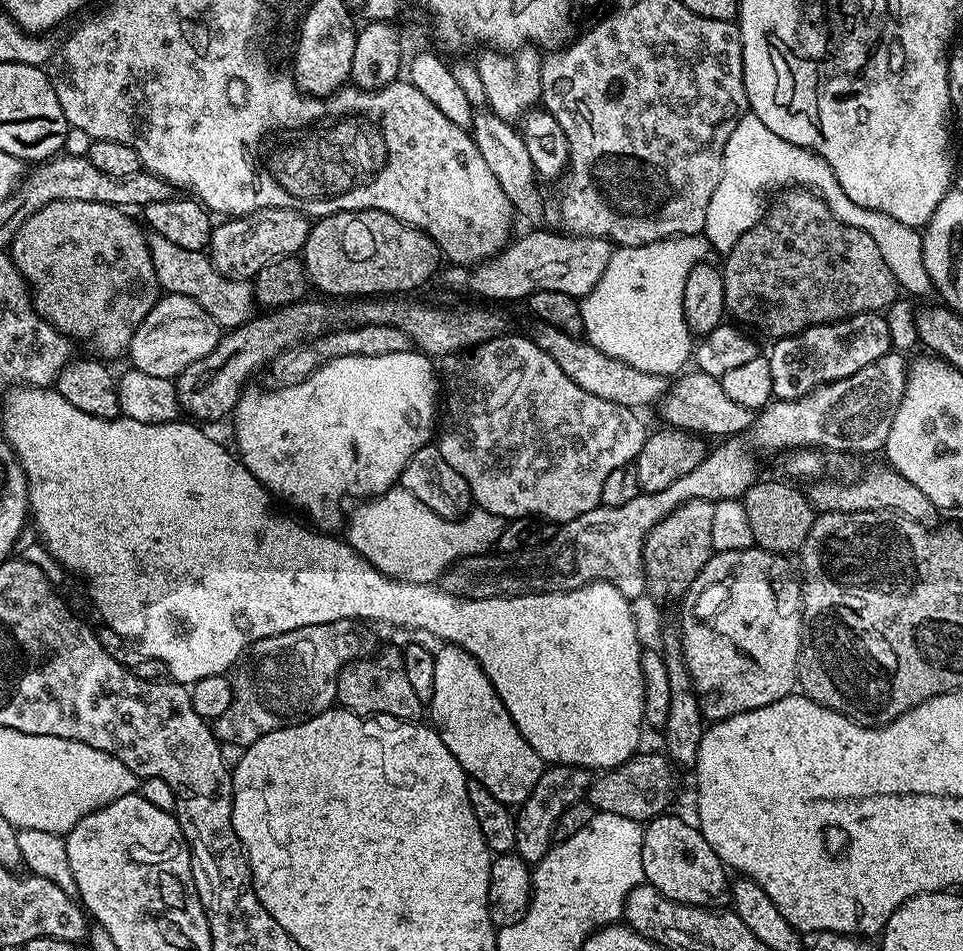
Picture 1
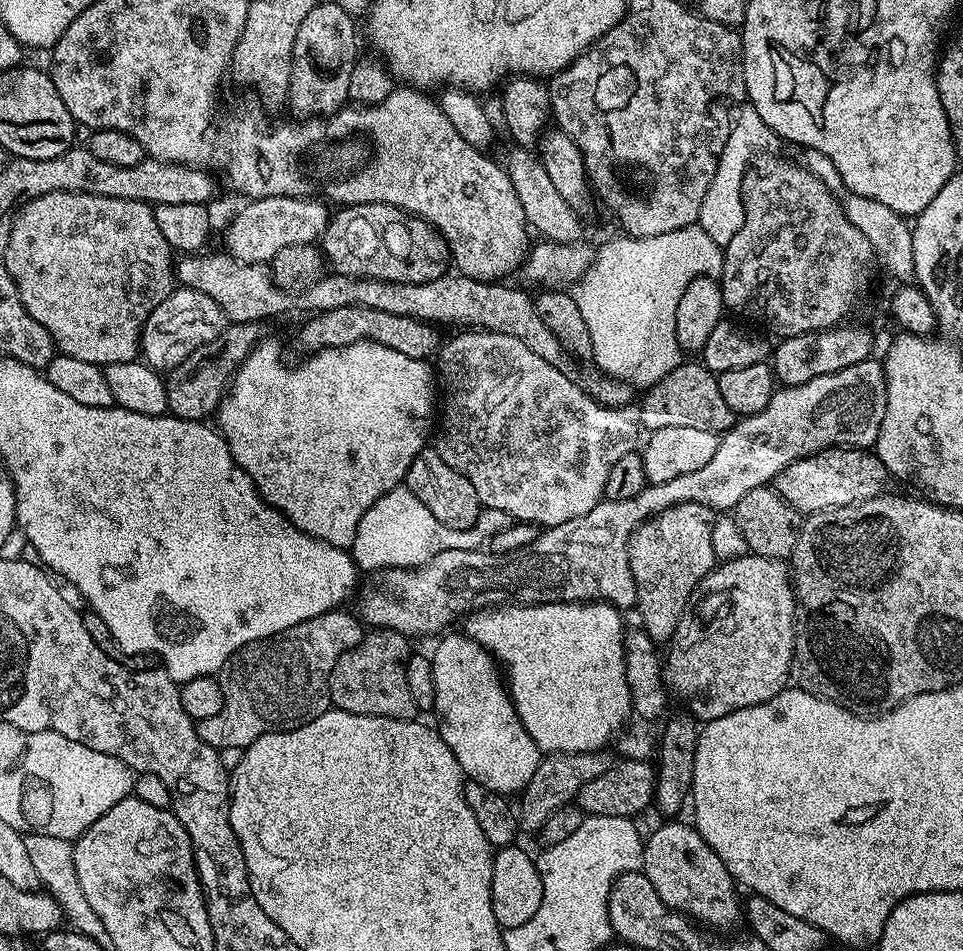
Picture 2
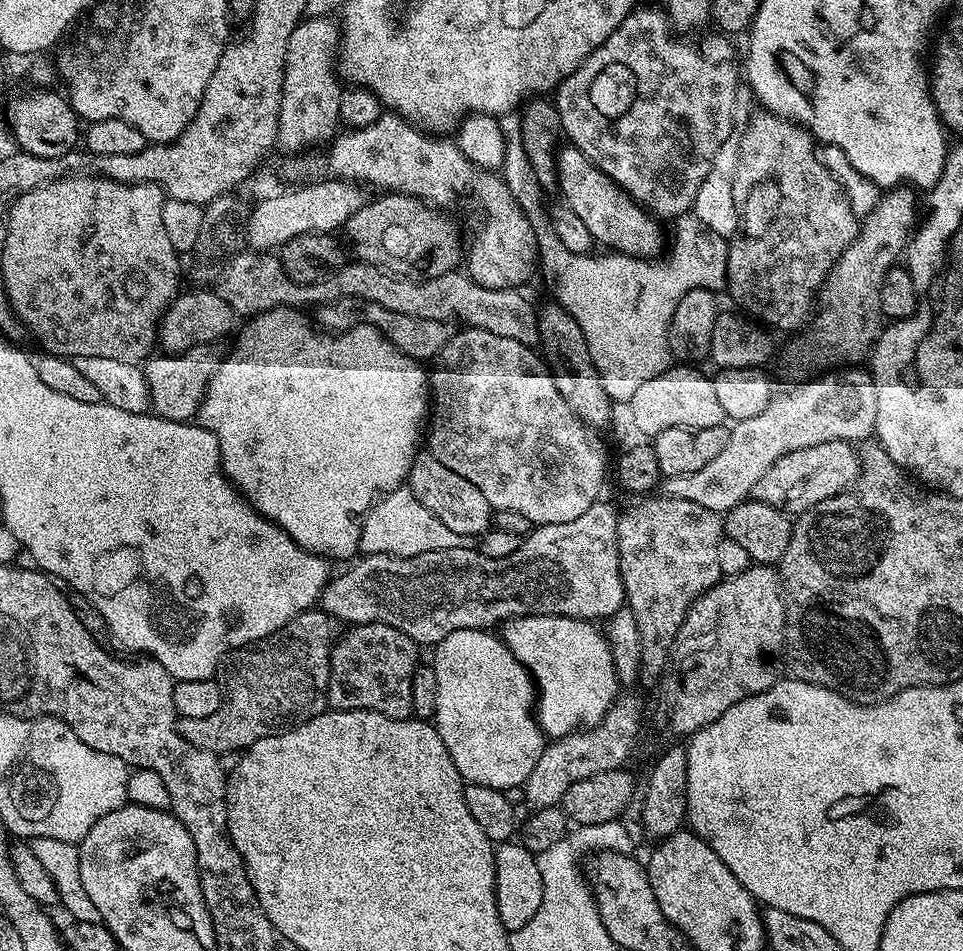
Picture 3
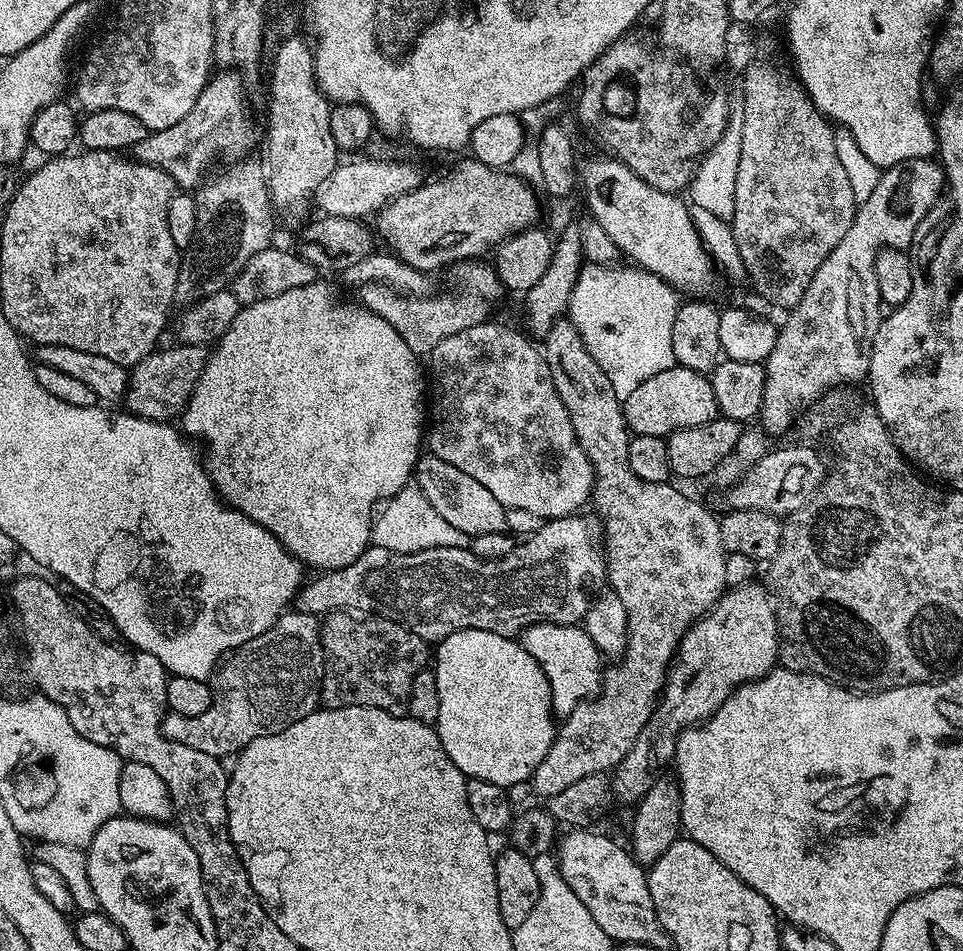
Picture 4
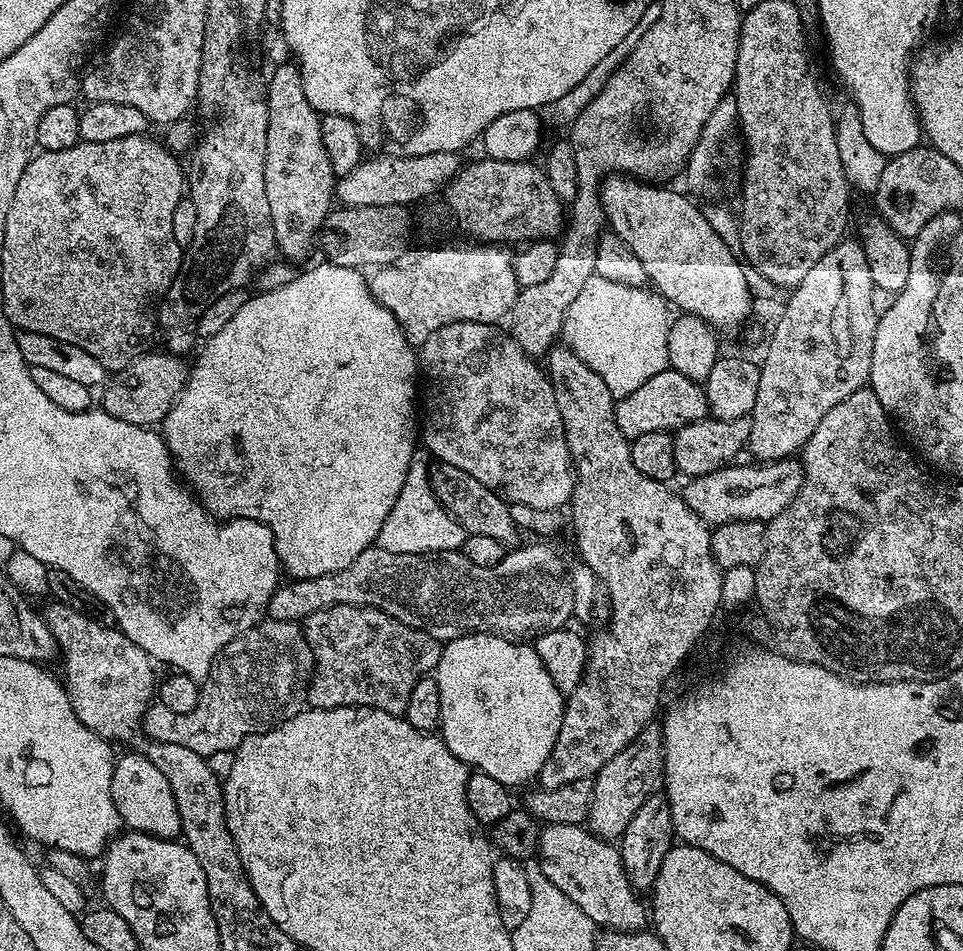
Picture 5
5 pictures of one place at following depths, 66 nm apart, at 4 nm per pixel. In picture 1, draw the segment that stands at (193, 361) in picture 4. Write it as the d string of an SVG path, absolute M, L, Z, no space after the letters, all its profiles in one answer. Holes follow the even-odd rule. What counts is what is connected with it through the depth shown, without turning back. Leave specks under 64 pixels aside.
M305 298L300 301L299 304L286 304L283 305L279 310L272 310L269 311L267 314L268 316L260 316L261 314L253 315L252 319L247 320L242 326L238 326L237 328L233 328L231 330L225 331L223 335L221 335L220 341L218 342L218 346L214 346L214 350L210 350L210 354L206 354L206 358L198 358L198 362L190 362L190 366L186 366L186 370L182 370L182 374L180 376L175 377L174 383L176 386L176 393L178 394L178 398L180 399L180 406L181 409L185 413L188 412L193 421L201 422L200 420L224 420L233 415L236 410L236 403L240 400L240 395L244 392L245 388L249 387L250 381L248 380L251 378L252 375L255 374L259 368L267 369L269 365L271 365L273 358L278 355L279 352L284 352L288 348L297 347L305 341L309 339L309 337L315 338L317 336L325 336L328 332L334 332L337 328L342 327L350 327L350 328L361 328L362 326L366 326L367 324L381 324L382 326L390 326L391 328L397 328L398 330L402 330L403 332L408 335L409 341L419 351L427 354L429 357L437 358L436 356L440 356L439 358L447 358L455 353L463 352L475 345L484 344L488 340L494 339L495 336L502 336L505 335L506 328L504 328L504 316L500 312L495 312L495 307L492 306L484 306L488 308L435 308L432 304L423 304L420 300L412 300L416 298L352 298L349 299L347 302L340 303L340 302L329 302L327 299L324 298L316 298L320 300L311 300L311 298Z

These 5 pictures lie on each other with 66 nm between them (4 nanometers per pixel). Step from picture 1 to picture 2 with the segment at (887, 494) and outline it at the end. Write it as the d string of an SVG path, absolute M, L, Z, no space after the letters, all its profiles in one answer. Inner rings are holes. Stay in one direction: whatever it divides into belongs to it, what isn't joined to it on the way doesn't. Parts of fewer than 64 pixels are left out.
M824 448L815 456L796 460L776 475L776 492L801 514L834 510L842 506L860 504L881 495L890 483L888 471L875 451L863 448Z

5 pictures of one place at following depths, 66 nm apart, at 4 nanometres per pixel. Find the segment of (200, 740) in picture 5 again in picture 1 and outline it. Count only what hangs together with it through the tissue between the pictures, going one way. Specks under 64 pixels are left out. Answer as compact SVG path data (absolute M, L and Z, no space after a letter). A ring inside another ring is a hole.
M355 620L322 622L318 626L298 626L298 630L274 634L250 645L235 665L236 676L231 677L230 710L214 722L217 740L221 744L234 742L246 749L274 730L328 711L336 704L340 669L365 655L360 628Z

